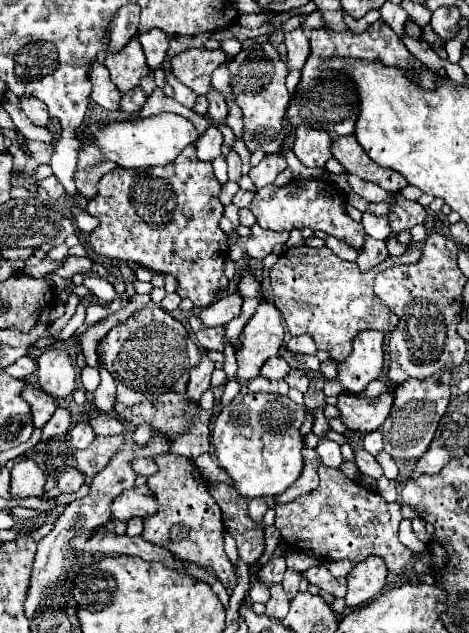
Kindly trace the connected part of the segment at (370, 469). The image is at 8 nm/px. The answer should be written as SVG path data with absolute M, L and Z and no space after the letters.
M363 447L361 449L355 449L355 465L361 469L363 475L369 475L373 479L379 479L383 477L383 469L381 465L375 461L373 455L369 455L369 451L365 451Z

